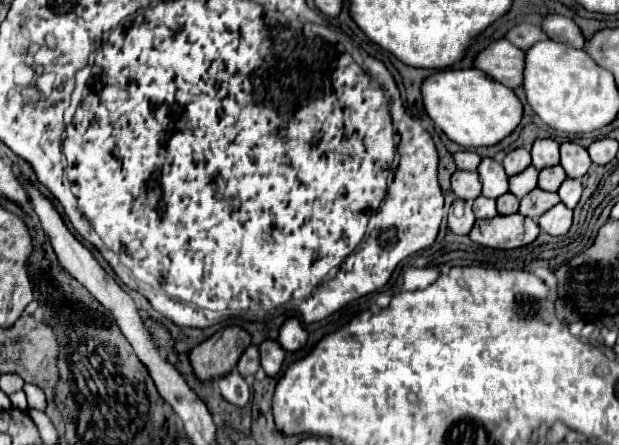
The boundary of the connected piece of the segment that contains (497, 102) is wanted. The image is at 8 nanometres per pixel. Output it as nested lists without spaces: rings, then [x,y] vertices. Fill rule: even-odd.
[[[464,68],[464,70],[438,70],[424,78],[422,86],[422,100],[428,116],[432,122],[456,144],[464,148],[476,148],[476,146],[492,146],[500,142],[504,136],[508,136],[522,118],[522,104],[516,98],[516,94],[482,74],[478,68]]]

